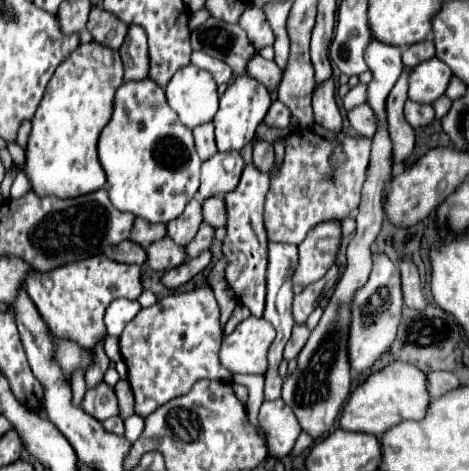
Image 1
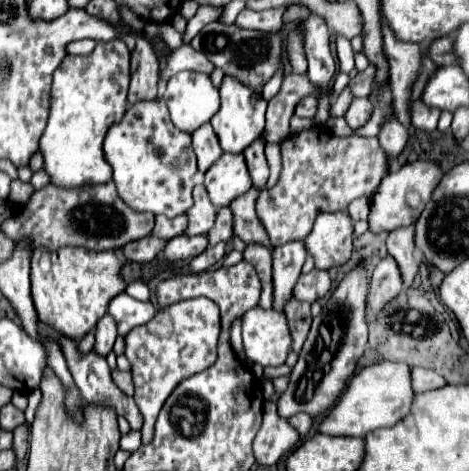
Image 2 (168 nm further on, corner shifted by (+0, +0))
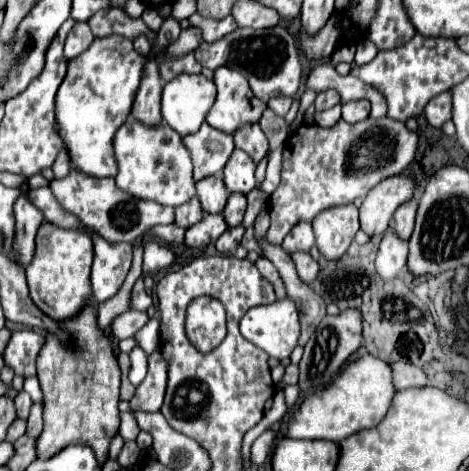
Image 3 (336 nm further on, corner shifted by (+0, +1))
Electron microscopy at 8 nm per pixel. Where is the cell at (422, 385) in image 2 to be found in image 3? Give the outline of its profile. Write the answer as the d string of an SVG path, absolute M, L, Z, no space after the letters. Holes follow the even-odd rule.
M393 362L393 382L397 390L405 390L405 388L417 388L417 386L425 386L427 384L427 374L417 368L415 364L409 362Z

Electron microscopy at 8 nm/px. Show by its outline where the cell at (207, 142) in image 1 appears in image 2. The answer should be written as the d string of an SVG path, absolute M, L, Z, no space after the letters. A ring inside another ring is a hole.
M205 123L191 137L193 137L195 155L197 155L197 169L201 173L205 173L223 155L223 149L219 145L219 139L217 139L211 123Z

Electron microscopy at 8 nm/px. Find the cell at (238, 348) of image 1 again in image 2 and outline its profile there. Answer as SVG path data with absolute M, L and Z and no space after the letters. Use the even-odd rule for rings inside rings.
M253 307L243 315L243 345L253 363L283 365L291 351L291 333L283 311Z

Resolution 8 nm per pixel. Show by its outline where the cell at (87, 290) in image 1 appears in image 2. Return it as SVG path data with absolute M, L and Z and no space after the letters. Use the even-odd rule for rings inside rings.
M37 247L31 261L31 295L37 317L61 329L67 337L81 339L95 329L97 321L107 313L109 301L125 289L121 279L121 261L113 251L89 251L79 247L65 247L45 251Z

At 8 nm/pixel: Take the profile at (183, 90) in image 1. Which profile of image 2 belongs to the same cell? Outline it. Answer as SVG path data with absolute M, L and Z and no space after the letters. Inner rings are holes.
M177 73L169 79L163 99L173 125L185 133L193 133L219 111L219 91L205 73Z

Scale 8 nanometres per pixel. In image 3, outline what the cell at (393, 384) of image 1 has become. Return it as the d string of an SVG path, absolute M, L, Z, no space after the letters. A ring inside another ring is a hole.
M367 354L355 362L349 362L327 388L307 396L301 402L299 410L293 412L289 420L289 438L341 442L353 432L377 426L385 418L385 412L389 410L393 396L393 370L387 362Z

